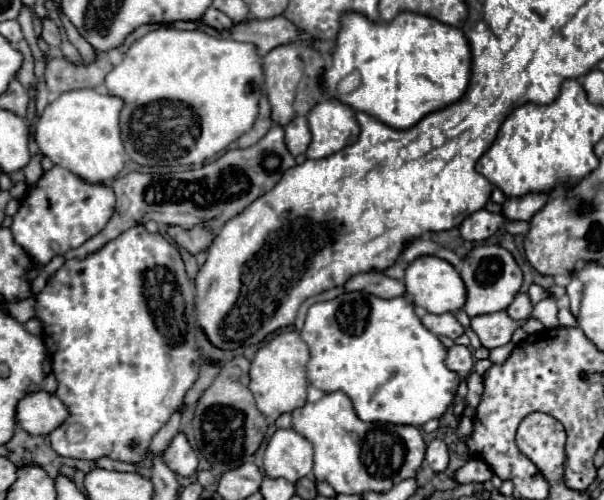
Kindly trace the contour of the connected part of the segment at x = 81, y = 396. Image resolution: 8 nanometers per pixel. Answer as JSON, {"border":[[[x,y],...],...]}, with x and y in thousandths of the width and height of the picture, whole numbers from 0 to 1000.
{"border":[[[220,452],[217,460],[197,468],[197,476],[184,480],[177,492],[161,500],[157,508],[147,508],[144,516],[131,520],[111,520],[78,564],[75,580],[61,592],[61,636],[71,648],[71,684],[78,692],[78,704],[88,720],[88,748],[94,752],[98,776],[94,796],[114,816],[114,836],[88,860],[84,888],[94,908],[118,912],[118,916],[137,916],[137,920],[164,920],[171,912],[194,916],[200,924],[227,928],[247,908],[247,888],[257,864],[280,840],[283,824],[303,812],[306,784],[320,772],[326,748],[329,748],[329,696],[326,696],[326,648],[323,648],[323,584],[320,568],[306,544],[303,516],[293,500],[293,492],[280,488],[267,468],[250,468],[240,460],[240,452]]]}

